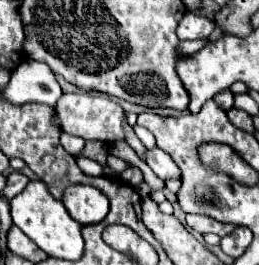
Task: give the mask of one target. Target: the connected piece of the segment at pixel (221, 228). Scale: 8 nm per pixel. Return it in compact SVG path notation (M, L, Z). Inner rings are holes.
M189 213L187 215L187 227L191 227L193 231L205 235L205 233L217 233L219 237L227 235L229 231L233 231L236 226L233 224L221 223L221 221L213 221L211 217L203 217L197 213Z

